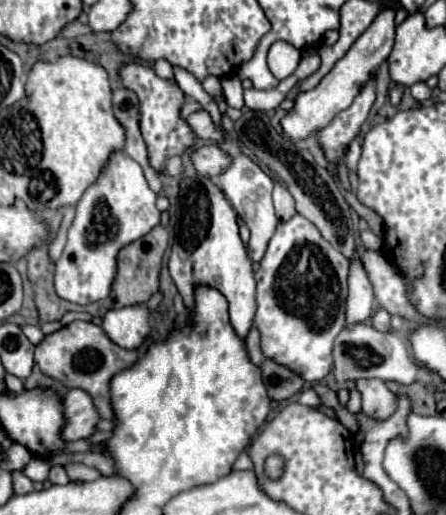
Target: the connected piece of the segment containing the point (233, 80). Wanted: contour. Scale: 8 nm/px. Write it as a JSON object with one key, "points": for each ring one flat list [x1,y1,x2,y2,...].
{"points":[[227,75,221,79,223,95,227,99,229,107,243,109,243,89,241,89,241,79,237,75]]}

